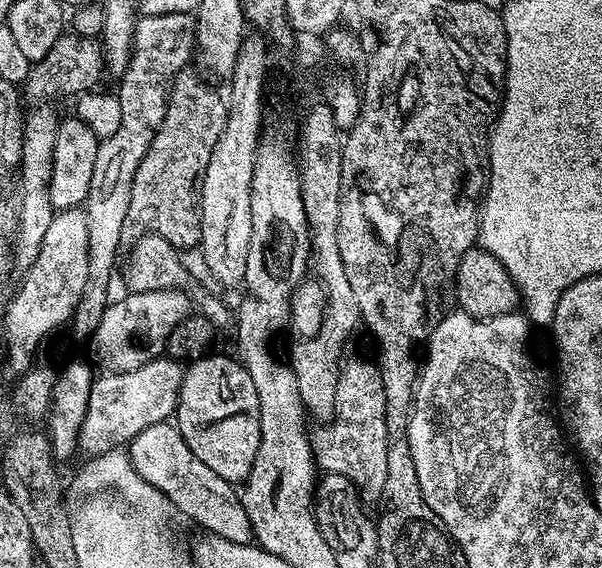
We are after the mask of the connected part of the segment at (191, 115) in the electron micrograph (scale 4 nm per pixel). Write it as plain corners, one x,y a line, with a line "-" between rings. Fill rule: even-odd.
181,70
172,78
165,116
135,171
128,215
132,226
163,237
178,249
196,248
201,242
201,178
229,116
222,92
220,95
212,82
191,70

